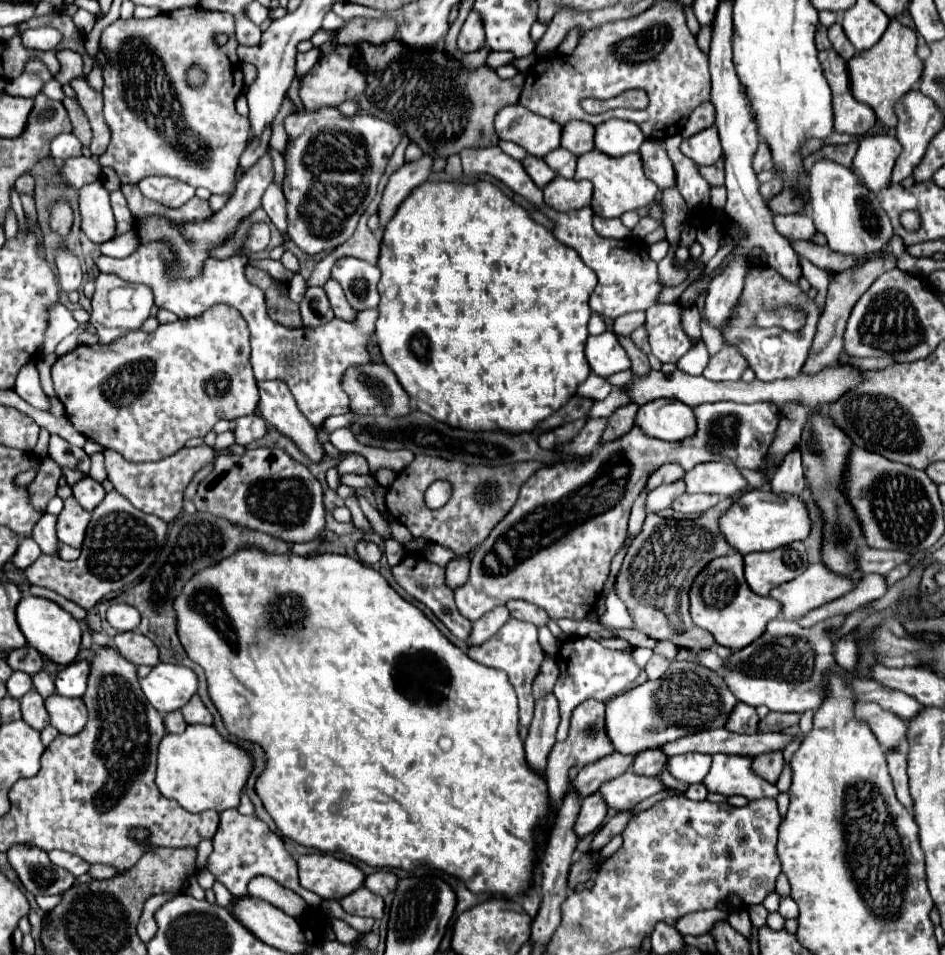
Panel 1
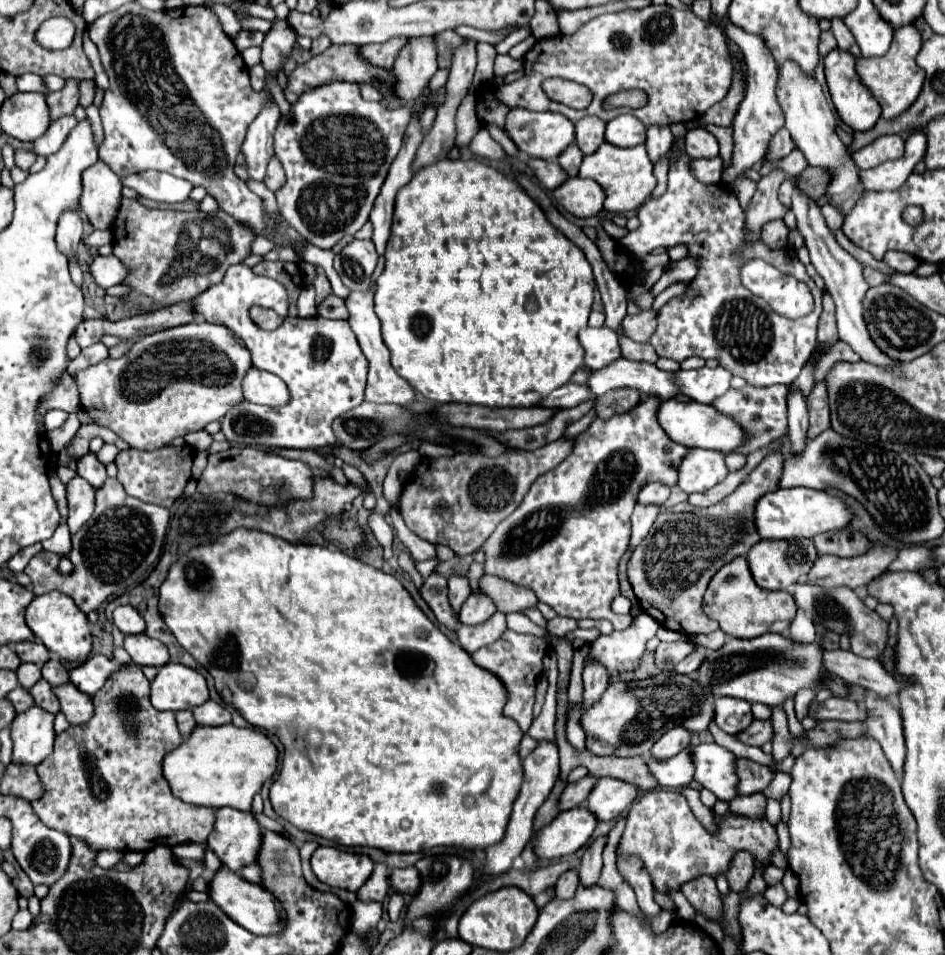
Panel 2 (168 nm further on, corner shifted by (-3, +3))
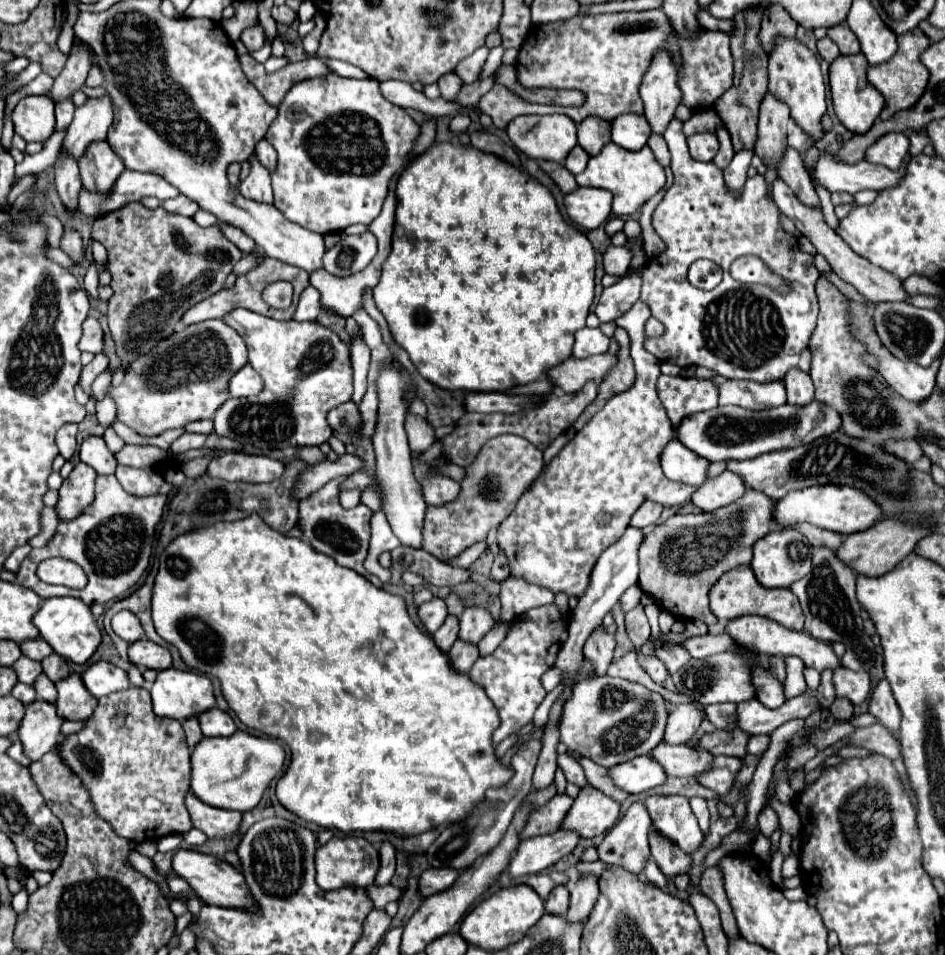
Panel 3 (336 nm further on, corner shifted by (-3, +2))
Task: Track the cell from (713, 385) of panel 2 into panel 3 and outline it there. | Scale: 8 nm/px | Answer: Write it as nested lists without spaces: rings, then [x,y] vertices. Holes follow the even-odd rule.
[[[661,375],[657,381],[659,399],[669,415],[673,429],[681,419],[717,407],[717,387],[709,379],[685,379]]]

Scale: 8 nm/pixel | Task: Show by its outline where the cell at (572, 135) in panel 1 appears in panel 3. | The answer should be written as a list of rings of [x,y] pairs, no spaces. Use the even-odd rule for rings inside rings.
[[[589,117],[579,125],[579,145],[589,153],[597,155],[611,141],[611,123],[605,119]]]

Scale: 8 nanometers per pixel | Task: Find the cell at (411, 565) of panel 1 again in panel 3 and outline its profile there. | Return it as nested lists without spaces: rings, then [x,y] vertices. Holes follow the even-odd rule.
[[[435,597],[433,601],[423,603],[423,605],[419,607],[417,615],[419,615],[421,623],[423,623],[423,629],[425,629],[429,635],[433,635],[433,633],[443,625],[443,621],[445,621],[445,617],[447,617],[447,605],[445,605],[443,599]]]

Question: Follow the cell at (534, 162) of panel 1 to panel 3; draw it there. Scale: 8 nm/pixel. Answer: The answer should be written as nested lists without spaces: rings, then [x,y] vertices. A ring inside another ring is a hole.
[[[541,161],[539,165],[541,165],[541,169],[543,169],[545,173],[551,175],[551,179],[561,187],[563,193],[575,191],[575,189],[579,187],[577,181],[575,181],[575,177],[573,177],[573,173],[569,173],[561,163],[555,163],[555,161]]]

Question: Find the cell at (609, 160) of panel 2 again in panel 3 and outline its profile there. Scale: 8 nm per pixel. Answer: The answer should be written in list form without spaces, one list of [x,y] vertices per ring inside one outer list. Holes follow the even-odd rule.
[[[607,143],[599,155],[589,159],[587,169],[575,177],[581,187],[601,187],[613,193],[613,213],[623,217],[631,215],[643,207],[663,185],[665,185],[665,169],[655,159],[653,151],[645,145],[641,151],[627,151],[615,143]]]

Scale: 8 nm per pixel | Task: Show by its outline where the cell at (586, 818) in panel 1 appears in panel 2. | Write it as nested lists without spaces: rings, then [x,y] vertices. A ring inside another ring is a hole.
[[[585,806],[561,812],[549,826],[545,826],[533,840],[533,852],[539,860],[559,860],[577,852],[587,844],[597,820]]]

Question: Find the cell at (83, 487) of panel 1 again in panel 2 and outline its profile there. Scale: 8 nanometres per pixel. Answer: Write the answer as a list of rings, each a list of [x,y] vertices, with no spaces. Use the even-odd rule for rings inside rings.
[[[89,452],[87,456],[83,456],[79,462],[77,462],[77,474],[81,478],[85,478],[91,486],[95,488],[101,488],[107,480],[107,474],[105,474],[105,466],[95,458],[93,452]]]

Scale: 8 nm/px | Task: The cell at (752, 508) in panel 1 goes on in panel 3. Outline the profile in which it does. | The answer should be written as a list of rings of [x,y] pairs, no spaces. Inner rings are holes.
[[[817,485],[817,487],[807,487],[803,491],[791,491],[787,497],[779,499],[775,503],[775,517],[783,527],[795,527],[801,521],[807,521],[811,525],[817,525],[827,531],[835,531],[841,535],[851,535],[857,531],[865,531],[873,527],[883,517],[881,507],[865,495],[861,489],[851,487],[851,485]]]

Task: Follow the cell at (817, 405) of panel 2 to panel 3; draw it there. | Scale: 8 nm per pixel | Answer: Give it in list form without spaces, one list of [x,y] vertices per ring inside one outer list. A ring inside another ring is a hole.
[[[725,471],[719,477],[705,481],[693,493],[693,503],[701,511],[715,511],[715,509],[721,509],[721,507],[737,501],[743,493],[745,493],[743,479],[739,475]]]

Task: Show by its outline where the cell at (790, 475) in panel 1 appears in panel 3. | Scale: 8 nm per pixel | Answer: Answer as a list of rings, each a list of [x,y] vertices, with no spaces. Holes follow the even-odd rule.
[[[793,369],[785,373],[785,387],[787,387],[787,401],[791,405],[807,405],[813,399],[813,381],[809,373],[801,369]]]

